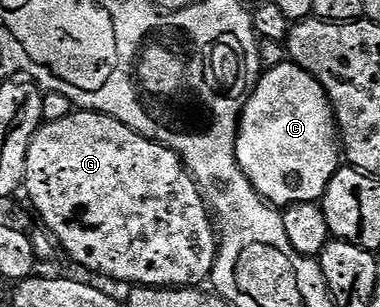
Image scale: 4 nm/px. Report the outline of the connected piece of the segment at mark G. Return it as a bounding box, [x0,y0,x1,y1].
[23,109,219,289]

